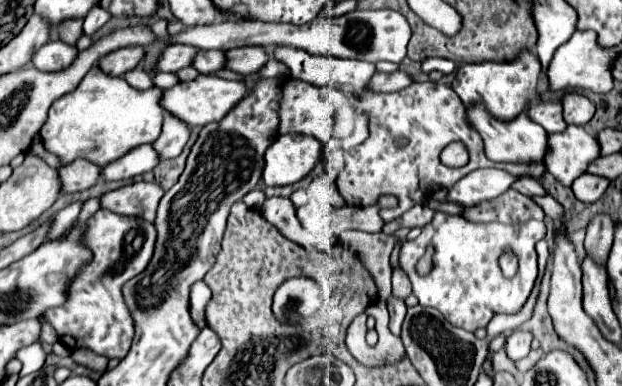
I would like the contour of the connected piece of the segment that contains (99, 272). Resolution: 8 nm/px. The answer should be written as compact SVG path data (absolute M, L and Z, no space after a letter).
M99 209L87 223L85 223L85 231L83 231L83 245L93 253L91 261L87 261L81 271L77 273L77 277L73 279L73 283L69 285L69 295L67 301L61 307L53 307L47 309L41 319L45 319L45 323L49 323L55 333L59 335L59 341L63 345L67 345L69 349L81 349L87 347L91 351L95 351L97 355L103 355L107 359L123 359L133 343L133 319L129 319L129 309L125 307L123 295L121 295L121 287L137 277L149 263L149 259L153 257L153 243L155 243L155 233L153 233L153 225L147 223L145 219L137 219L137 217L125 217L125 215L117 215L109 209Z

